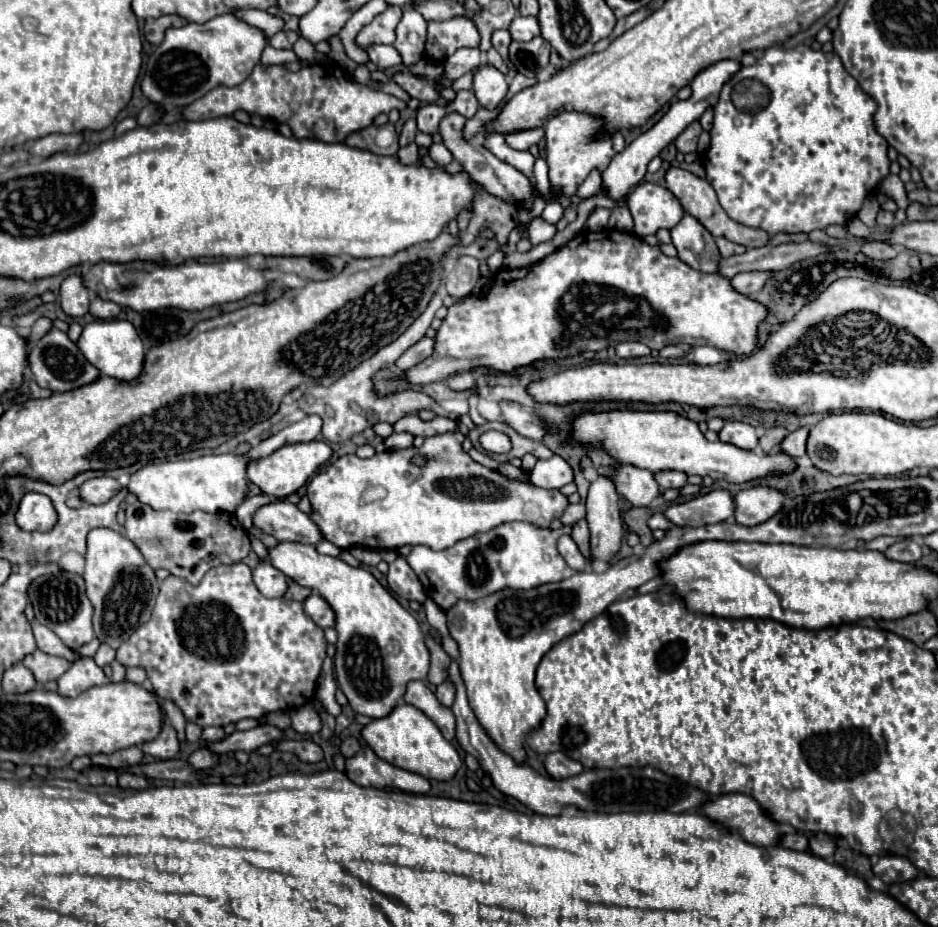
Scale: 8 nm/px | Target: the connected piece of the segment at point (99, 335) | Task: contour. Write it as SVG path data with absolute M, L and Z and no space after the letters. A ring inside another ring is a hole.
M110 319L110 321L92 321L84 327L80 341L78 341L80 351L84 357L102 373L108 377L114 377L118 381L132 381L142 373L144 367L144 357L146 349L142 339L138 337L134 325L130 321L122 319Z

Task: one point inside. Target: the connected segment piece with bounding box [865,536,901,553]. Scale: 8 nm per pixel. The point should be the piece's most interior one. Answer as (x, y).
(881, 543)

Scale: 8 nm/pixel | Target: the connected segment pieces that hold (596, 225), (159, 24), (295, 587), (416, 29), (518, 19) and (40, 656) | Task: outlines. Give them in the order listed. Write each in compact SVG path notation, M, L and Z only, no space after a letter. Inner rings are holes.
M596 209L590 215L590 219L586 221L586 229L588 231L604 231L608 227L608 217L610 217L608 209Z
M162 15L158 19L148 19L144 25L144 37L152 45L160 45L164 39L164 31L170 27L182 27L186 21L178 15Z
M290 583L290 587L288 587L288 591L286 591L284 597L286 597L286 599L296 599L296 601L304 603L310 593L312 593L312 591L310 591L308 587L302 587L302 585L298 585L298 583Z
M404 11L402 21L396 27L394 47L402 55L404 65L412 65L422 59L424 43L426 43L426 19L416 11Z
M516 15L514 21L510 23L508 31L510 31L514 41L530 41L530 39L534 39L540 33L540 25L538 25L536 17Z
M36 649L30 655L26 655L22 659L22 663L34 673L34 679L38 683L46 683L46 681L58 679L70 667L70 663L66 659L56 657L56 655L48 655L48 653L40 651L40 649Z

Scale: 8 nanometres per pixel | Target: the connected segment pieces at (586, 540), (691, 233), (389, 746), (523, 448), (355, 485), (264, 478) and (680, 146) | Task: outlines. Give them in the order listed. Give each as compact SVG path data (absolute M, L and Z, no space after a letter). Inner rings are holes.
M580 519L578 523L574 523L572 539L576 541L580 553L582 553L588 561L592 561L592 553L590 553L590 531L588 531L588 523L586 523L586 519Z
M684 213L680 223L670 229L670 237L680 261L702 273L716 273L718 261L722 257L718 253L714 237L696 217Z
M396 705L388 717L370 721L362 729L362 737L380 759L426 779L450 781L462 765L456 747L442 737L440 729L420 709L412 705Z
M494 421L494 423L484 423L476 429L470 431L470 439L474 443L476 449L482 449L480 447L480 435L486 433L488 429L496 429L496 431L502 431L502 433L508 433L510 439L512 439L512 451L508 453L508 459L514 459L514 457L524 457L526 453L532 453L536 455L538 459L550 459L554 453L540 441L534 441L534 439L528 439L528 437L522 437L520 433L516 433L508 423L500 423L500 421Z
M452 431L444 435L426 437L420 449L408 447L400 451L384 451L376 453L372 459L360 459L356 455L344 455L336 463L328 465L320 473L316 473L306 491L316 519L316 525L322 529L324 537L338 545L340 549L350 549L352 545L364 545L372 549L398 549L402 545L426 545L430 549L446 549L454 543L474 537L478 533L488 533L494 527L508 521L526 521L536 527L550 527L554 519L560 519L568 507L568 497L558 489L540 489L532 485L528 479L518 481L502 475L496 469L488 469L470 459L462 449L462 433ZM414 455L422 455L426 459L424 465L412 463ZM370 487L384 487L386 495L378 501L364 503L364 493Z
M308 441L308 443L294 443L294 445L284 445L278 451L274 451L272 455L258 459L258 461L250 461L248 463L248 479L258 485L266 495L274 497L274 499L282 499L288 497L292 493L296 493L302 485L308 483L308 479L332 457L332 449L328 443L324 441Z
M698 121L690 123L678 137L676 137L676 149L680 153L694 153L696 151L696 145L698 145L698 137L702 133L702 127Z

